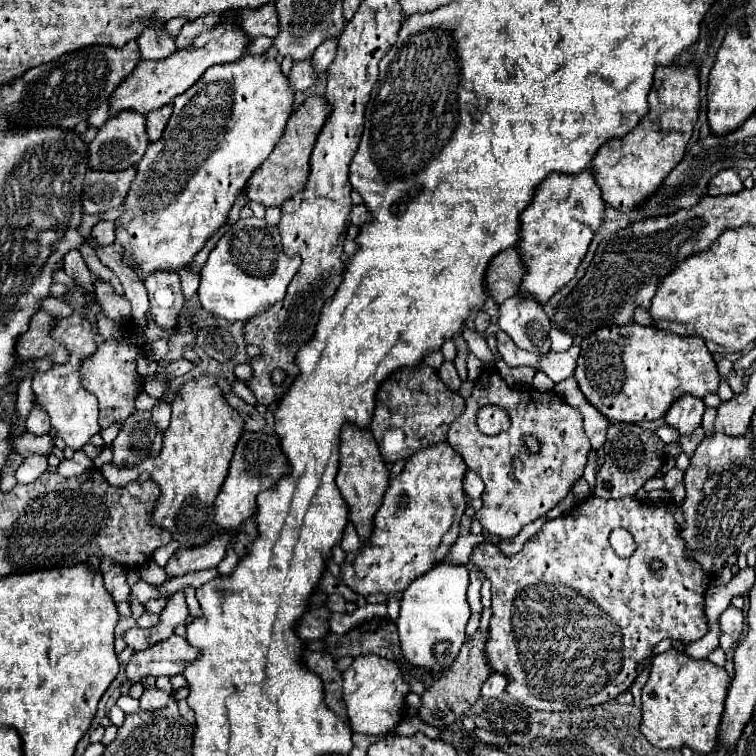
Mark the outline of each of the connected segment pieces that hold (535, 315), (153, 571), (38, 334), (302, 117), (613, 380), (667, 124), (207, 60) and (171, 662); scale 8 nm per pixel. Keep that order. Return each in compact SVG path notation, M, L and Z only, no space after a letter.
M514 295L500 305L500 329L524 351L550 353L550 321L534 299Z
M154 559L146 561L146 563L140 567L140 575L142 575L142 579L144 579L146 583L156 585L156 587L162 585L164 581L168 581L168 575L164 573L164 569L162 569L160 565L156 565Z
M38 311L32 317L28 331L20 337L16 345L16 353L22 361L34 361L42 357L50 357L54 363L68 361L68 349L64 349L64 345L52 339L54 323L56 323L56 317L46 311Z
M308 97L300 105L300 109L292 111L292 115L288 119L288 125L286 125L286 131L280 137L280 141L276 143L274 151L268 155L268 159L248 179L246 197L250 201L262 203L264 207L272 207L272 205L280 207L284 201L288 201L292 195L296 195L304 187L304 183L308 179L308 173L310 173L312 147L316 143L316 137L318 137L318 133L324 125L324 121L330 115L328 107L330 105L326 103L324 97Z
M638 323L622 327L608 325L596 329L592 337L584 337L574 377L586 399L604 417L626 423L656 421L678 397L694 395L702 399L716 393L720 385L716 361L704 345L704 339L680 337L672 331Z
M696 65L658 67L654 73L652 89L648 93L648 103L650 103L650 111L640 119L636 129L632 129L628 135L624 135L620 139L606 141L590 163L596 185L602 191L602 199L618 211L632 211L638 203L642 203L648 197L648 193L652 195L658 189L658 185L664 181L664 177L682 161L682 157L686 153L686 145L688 145L692 129L694 129L694 123L698 119L698 111L700 111L698 67Z
M222 13L216 27L200 33L190 43L190 47L186 47L182 51L174 51L166 59L140 61L136 65L136 71L132 71L114 91L114 95L110 99L110 103L112 103L110 117L120 113L120 111L126 111L126 109L138 111L138 113L144 113L144 115L154 111L154 109L160 109L160 107L172 103L174 97L178 97L186 89L190 89L204 75L204 71L208 67L242 59L246 55L250 41L248 41L248 37L244 37L244 33L240 33L240 29L236 29L236 25L232 25L232 17L236 17L236 13Z
M172 635L166 641L160 641L144 651L132 655L130 663L126 665L126 677L130 683L138 683L148 675L178 675L186 669L188 661L200 657L200 651L188 641L180 641L178 635Z

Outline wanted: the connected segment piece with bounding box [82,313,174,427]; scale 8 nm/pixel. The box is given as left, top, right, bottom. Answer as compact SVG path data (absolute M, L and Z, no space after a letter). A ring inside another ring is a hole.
M148 313L148 325L144 333L138 333L134 325L128 325L122 339L104 341L92 357L88 357L82 363L82 385L94 393L100 401L100 425L110 427L112 423L124 423L134 413L134 401L144 391L144 379L136 371L136 359L146 353L146 347L158 339L170 339L174 331L164 331L162 327L152 321L152 315ZM132 333L132 339L130 339Z

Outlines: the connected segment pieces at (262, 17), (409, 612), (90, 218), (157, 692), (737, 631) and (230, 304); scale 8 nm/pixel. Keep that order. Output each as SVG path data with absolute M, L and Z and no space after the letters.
M268 3L256 11L242 11L240 25L244 33L252 39L266 35L266 37L276 37L276 7L274 3Z
M440 561L428 573L414 579L402 593L400 617L396 625L402 653L412 665L430 671L446 671L458 657L458 651L466 641L466 623L472 615L466 601L466 591L470 585L468 575L470 569L466 565Z
M84 214L80 224L80 234L86 239L90 236L93 227L100 222L100 214L88 215Z
M146 689L144 695L140 697L140 709L146 709L146 711L154 711L154 709L162 709L166 703L168 703L170 695L162 689Z
M728 607L722 615L720 615L720 647L724 651L732 649L736 645L736 641L740 639L744 629L744 615L740 609L736 607Z
M238 219L212 249L200 271L198 297L206 311L228 321L248 321L282 301L286 287L300 267L300 257L286 257L278 229L264 219Z

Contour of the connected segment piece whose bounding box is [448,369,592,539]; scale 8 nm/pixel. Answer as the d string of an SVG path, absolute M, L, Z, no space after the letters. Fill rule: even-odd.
M484 371L474 385L472 395L466 399L466 411L458 417L450 431L448 443L462 455L468 469L476 471L484 481L482 509L476 511L474 519L480 521L482 529L500 539L512 539L520 529L536 517L544 517L556 507L584 473L588 453L592 449L584 427L582 415L570 407L558 393L540 393L536 389L514 391L506 385L498 371ZM484 405L498 405L510 415L510 427L498 435L484 435L476 425L478 409ZM534 433L542 449L538 455L528 455L522 445L522 437Z

